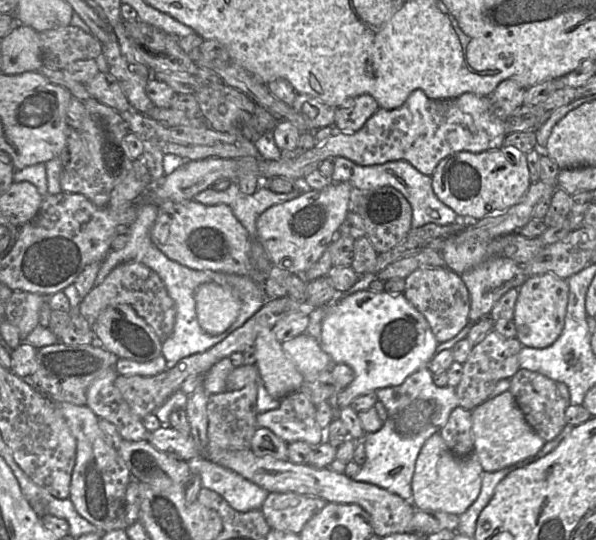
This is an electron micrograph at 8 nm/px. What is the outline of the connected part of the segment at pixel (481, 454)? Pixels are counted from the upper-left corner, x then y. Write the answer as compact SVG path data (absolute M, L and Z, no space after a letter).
M508 390L488 398L471 411L473 445L483 471L494 472L535 456L546 443L527 423Z

